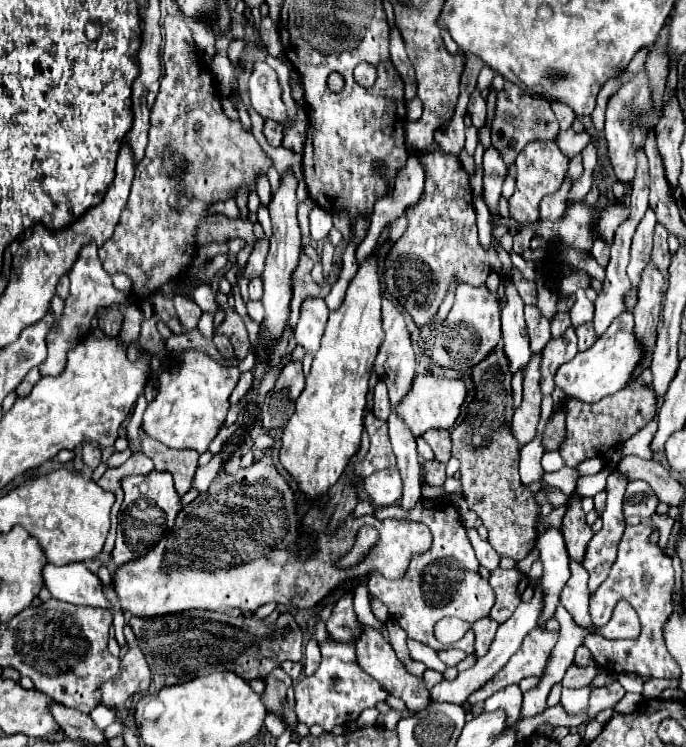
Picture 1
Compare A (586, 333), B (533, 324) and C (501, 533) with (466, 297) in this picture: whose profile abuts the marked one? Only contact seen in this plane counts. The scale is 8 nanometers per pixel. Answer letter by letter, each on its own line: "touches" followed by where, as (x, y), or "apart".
A: apart
B: apart
C: touches (485, 357)

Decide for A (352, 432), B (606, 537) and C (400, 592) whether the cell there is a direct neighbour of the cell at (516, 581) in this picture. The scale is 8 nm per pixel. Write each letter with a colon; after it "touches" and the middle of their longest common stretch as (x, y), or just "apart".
A: apart
B: apart
C: touches (494, 597)

